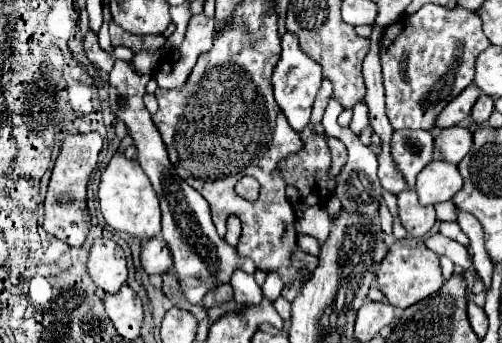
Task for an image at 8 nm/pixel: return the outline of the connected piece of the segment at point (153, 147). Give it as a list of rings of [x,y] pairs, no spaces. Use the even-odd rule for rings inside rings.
[[[116,59],[110,71],[110,109],[120,121],[128,125],[128,131],[134,139],[134,147],[138,149],[140,167],[144,169],[154,191],[160,197],[162,237],[172,251],[174,271],[178,275],[180,287],[190,303],[200,303],[208,291],[216,289],[216,285],[228,283],[238,267],[252,267],[252,261],[248,257],[240,257],[238,251],[216,233],[216,227],[210,217],[210,207],[204,197],[188,183],[184,183],[184,179],[176,175],[176,169],[172,169],[162,137],[154,127],[152,115],[146,111],[142,101],[148,81],[150,75],[138,73],[132,61]]]

